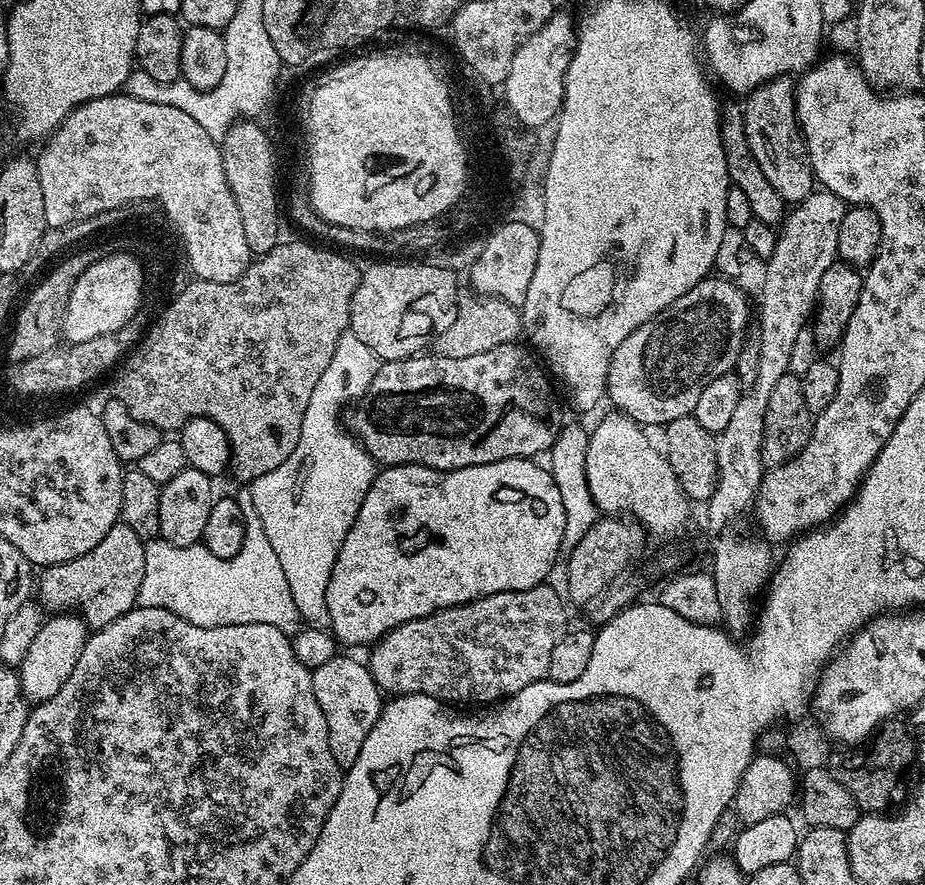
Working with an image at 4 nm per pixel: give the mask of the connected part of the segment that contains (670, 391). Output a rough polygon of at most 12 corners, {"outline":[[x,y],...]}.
{"outline":[[698,282],[612,355],[611,407],[693,415],[735,369],[748,296]]}

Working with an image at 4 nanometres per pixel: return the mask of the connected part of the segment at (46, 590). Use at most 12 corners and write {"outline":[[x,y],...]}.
{"outline":[[117,522],[39,573],[39,603],[89,629],[137,607],[145,541]]}

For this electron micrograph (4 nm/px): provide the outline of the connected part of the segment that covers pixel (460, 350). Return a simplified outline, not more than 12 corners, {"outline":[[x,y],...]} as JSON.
{"outline":[[469,285],[435,351],[470,358],[515,343],[521,311]]}

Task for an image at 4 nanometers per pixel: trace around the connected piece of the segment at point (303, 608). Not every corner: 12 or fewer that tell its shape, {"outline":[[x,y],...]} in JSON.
{"outline":[[351,330],[294,454],[250,484],[300,619],[334,558],[378,471],[340,408],[381,363]]}

